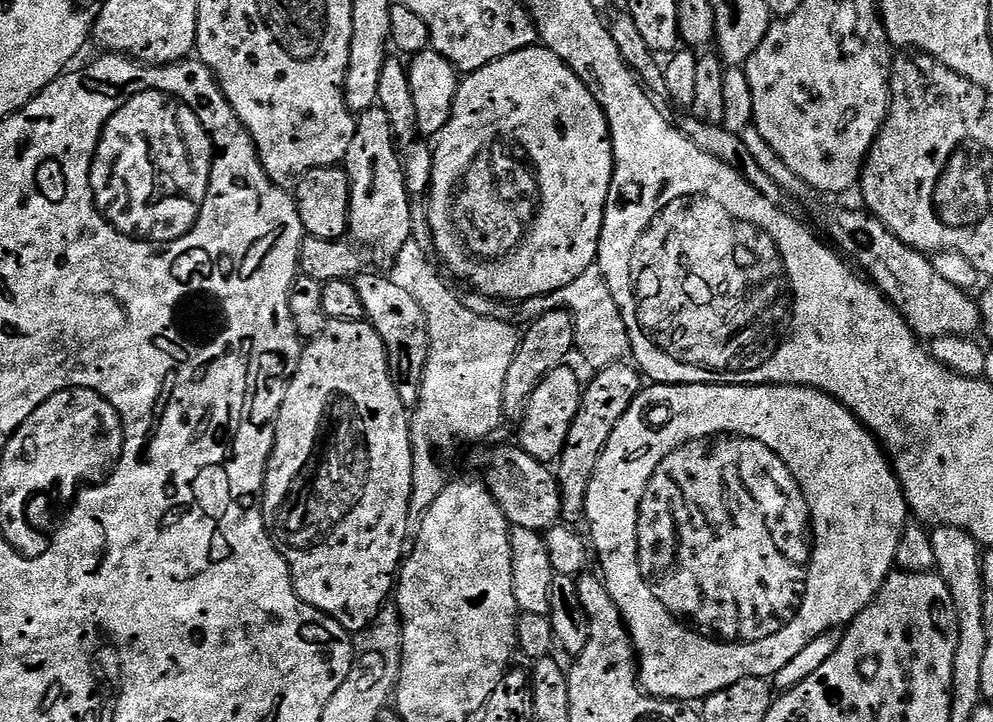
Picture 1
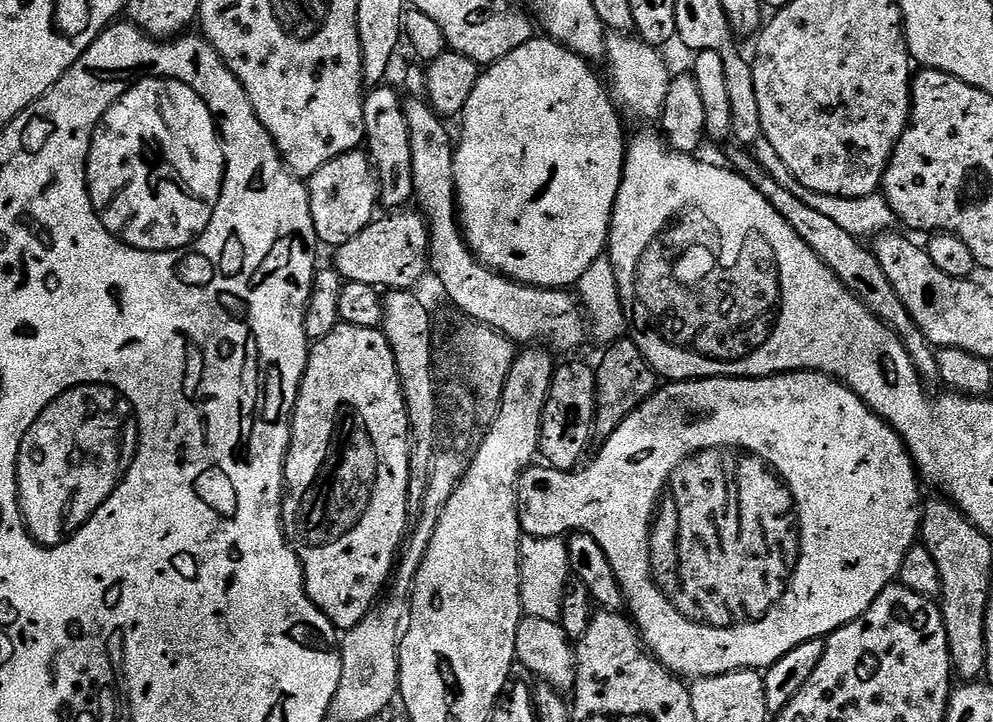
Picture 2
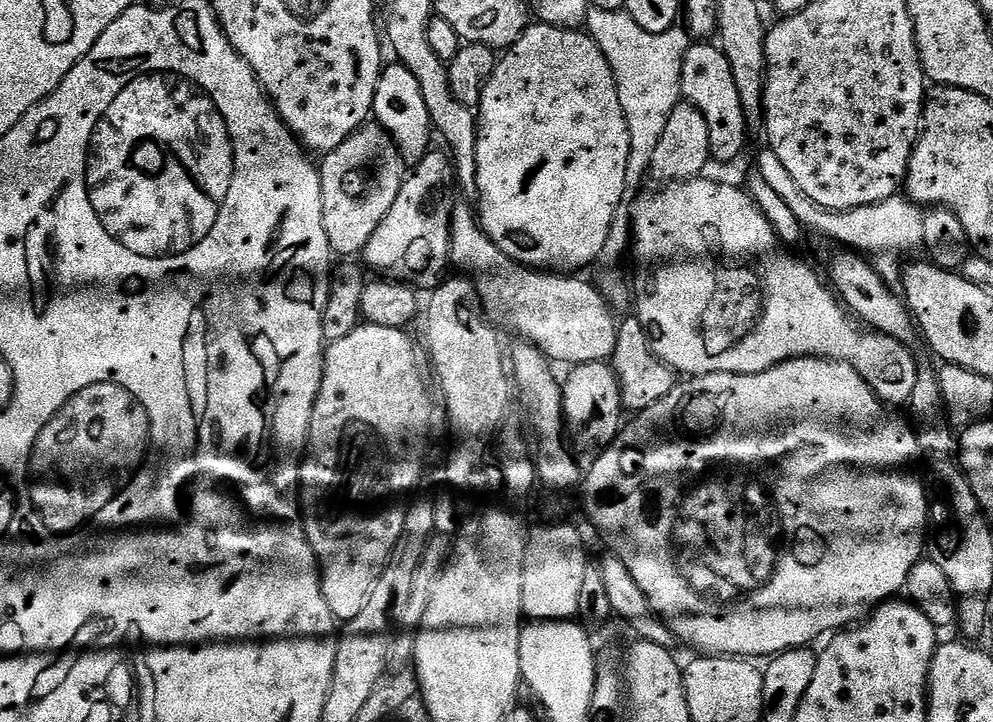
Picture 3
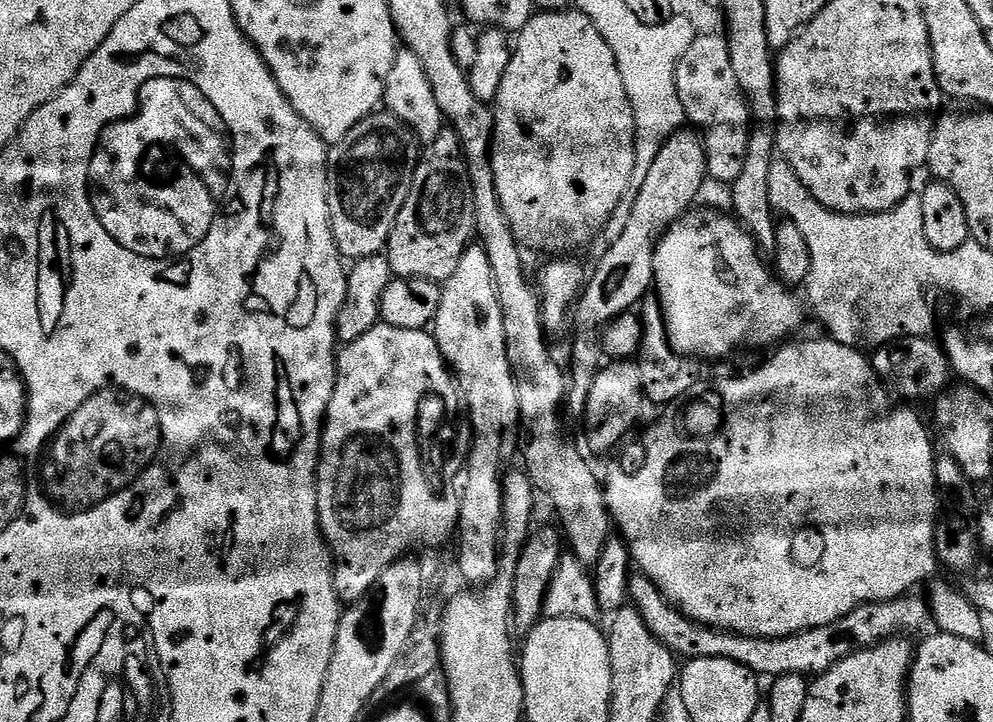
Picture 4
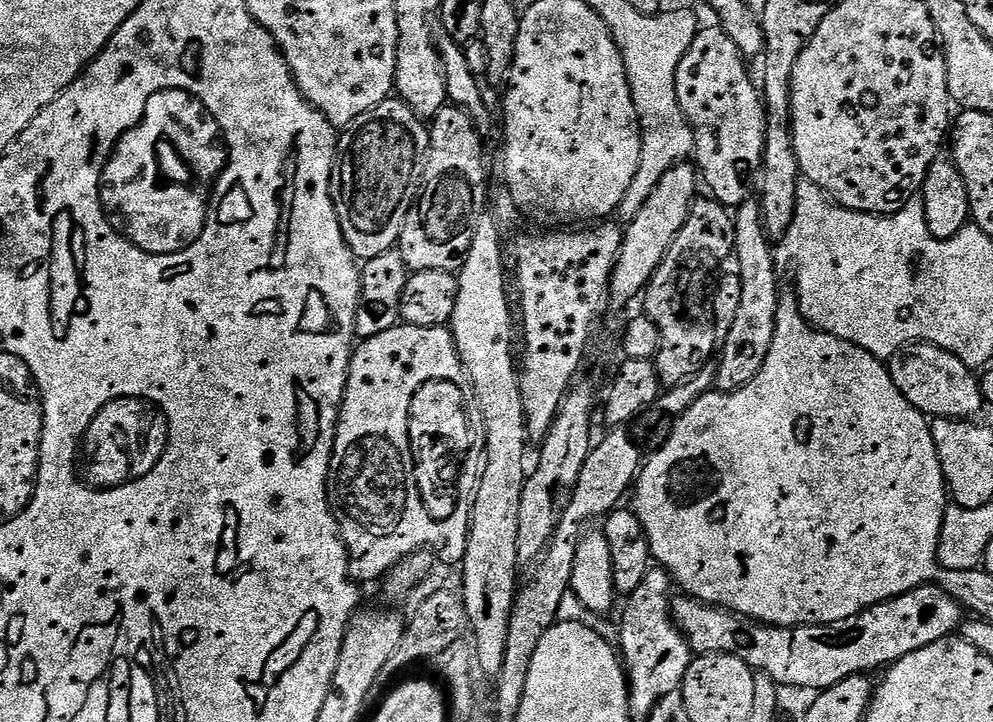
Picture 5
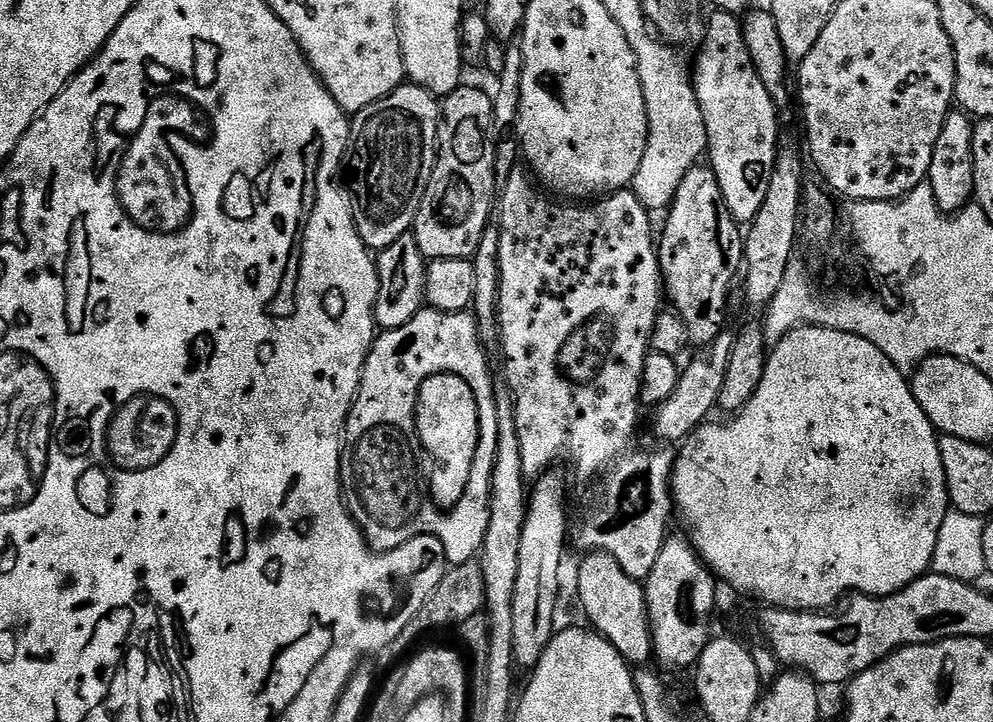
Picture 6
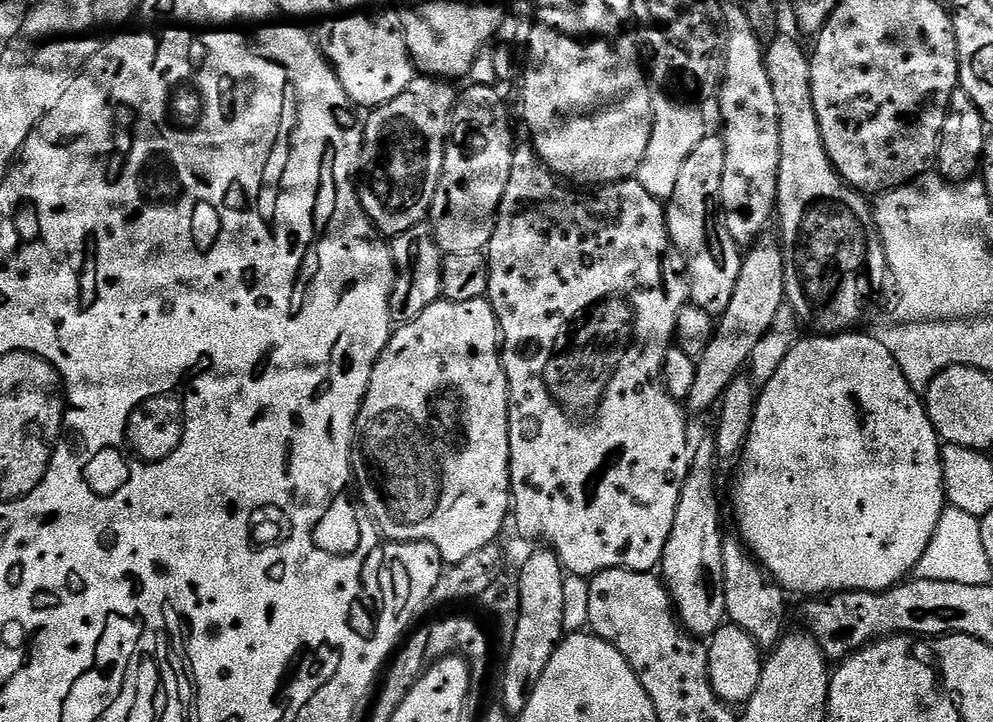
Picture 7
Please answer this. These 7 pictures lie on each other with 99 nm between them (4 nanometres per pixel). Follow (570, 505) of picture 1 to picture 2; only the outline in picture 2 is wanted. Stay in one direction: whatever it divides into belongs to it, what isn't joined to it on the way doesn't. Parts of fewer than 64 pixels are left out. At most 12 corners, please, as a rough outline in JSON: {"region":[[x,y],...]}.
{"region":[[631,340],[603,349],[595,435],[607,438],[658,387]]}

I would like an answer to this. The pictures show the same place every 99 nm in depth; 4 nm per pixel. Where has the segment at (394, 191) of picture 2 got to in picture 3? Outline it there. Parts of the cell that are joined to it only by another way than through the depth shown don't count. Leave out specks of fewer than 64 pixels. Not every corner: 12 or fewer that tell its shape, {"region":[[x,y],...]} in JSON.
{"region":[[403,64],[381,71],[375,123],[405,165],[433,147],[422,87]]}

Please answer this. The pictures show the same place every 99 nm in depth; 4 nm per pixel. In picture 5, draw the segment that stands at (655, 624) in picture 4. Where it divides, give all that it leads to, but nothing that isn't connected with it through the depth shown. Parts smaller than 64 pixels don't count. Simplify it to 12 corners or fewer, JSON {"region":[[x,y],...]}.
{"region":[[935,583],[842,622],[763,624],[687,594],[696,656],[740,656],[784,690],[823,690],[953,635]]}

